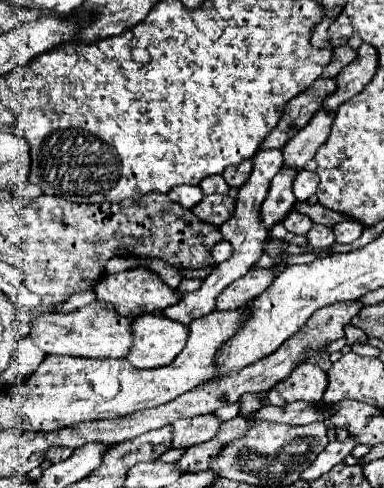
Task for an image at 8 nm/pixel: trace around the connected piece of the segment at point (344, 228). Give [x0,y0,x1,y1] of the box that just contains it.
[334,220,364,244]

